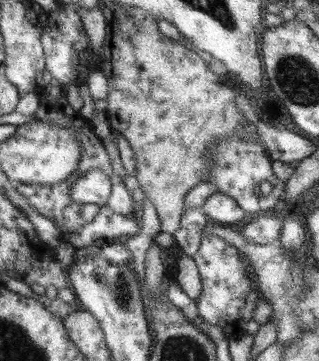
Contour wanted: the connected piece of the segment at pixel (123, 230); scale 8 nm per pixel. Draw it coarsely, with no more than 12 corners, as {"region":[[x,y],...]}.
{"region":[[104,208],[61,237],[77,250],[138,235],[134,217]]}

